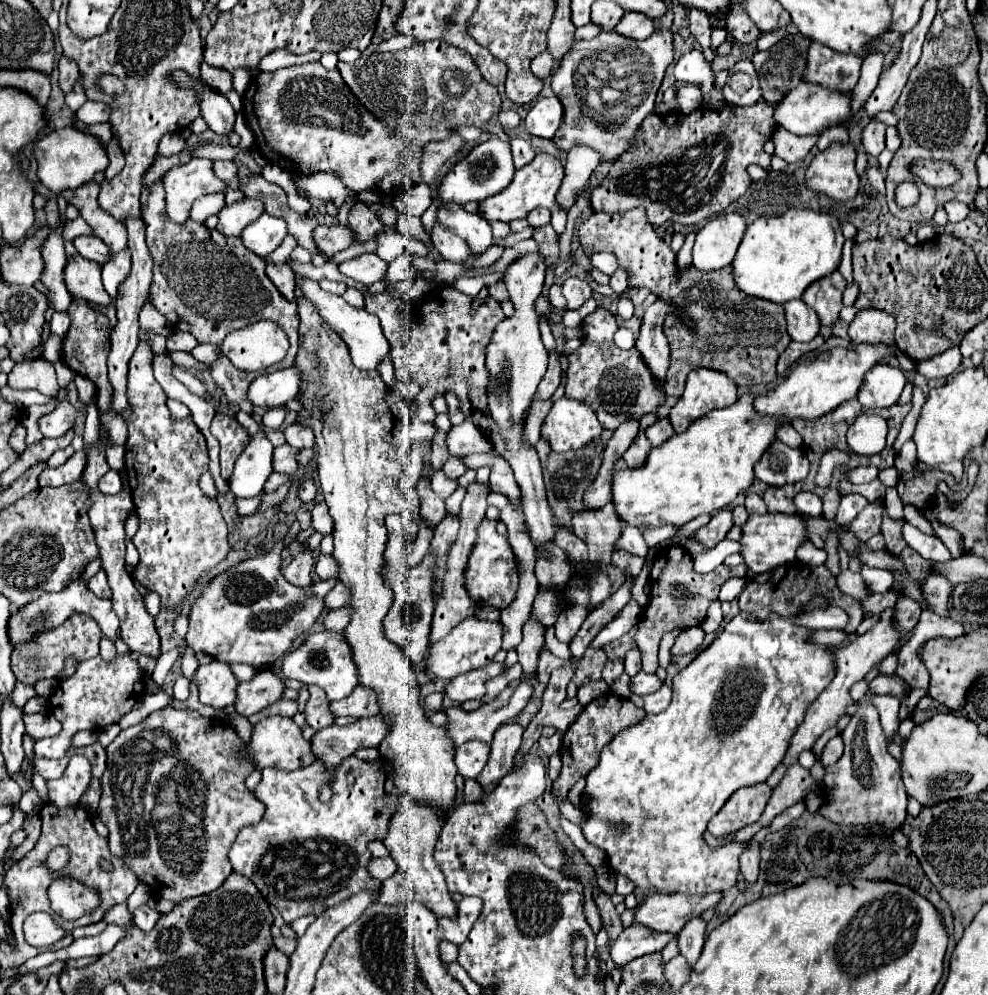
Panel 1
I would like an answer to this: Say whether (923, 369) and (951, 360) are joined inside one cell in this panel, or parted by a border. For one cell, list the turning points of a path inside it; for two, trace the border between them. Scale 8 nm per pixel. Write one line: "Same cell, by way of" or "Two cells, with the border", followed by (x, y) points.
Same cell, by way of (935, 372)

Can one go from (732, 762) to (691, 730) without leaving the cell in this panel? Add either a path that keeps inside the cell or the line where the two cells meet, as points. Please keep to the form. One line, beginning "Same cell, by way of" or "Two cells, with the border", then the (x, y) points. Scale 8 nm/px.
Same cell, by way of (724, 749)

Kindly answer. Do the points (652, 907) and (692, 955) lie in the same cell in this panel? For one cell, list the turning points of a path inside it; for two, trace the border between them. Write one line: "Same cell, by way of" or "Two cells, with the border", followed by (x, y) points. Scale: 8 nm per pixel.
Two cells, with the border (677, 936), (678, 933), (684, 928), (684, 925), (686, 925), (686, 923), (690, 921), (690, 919), (700, 916)

